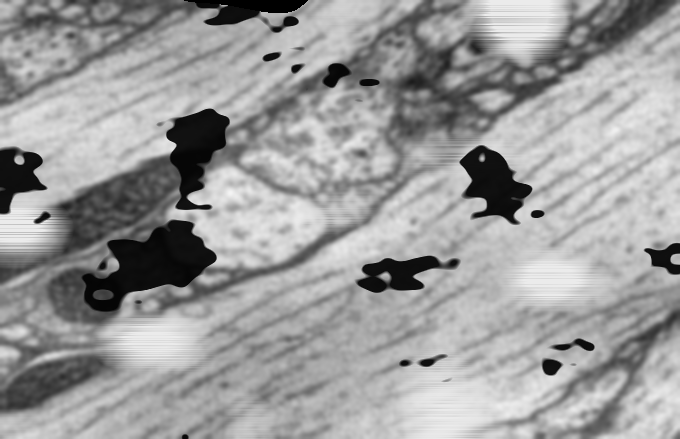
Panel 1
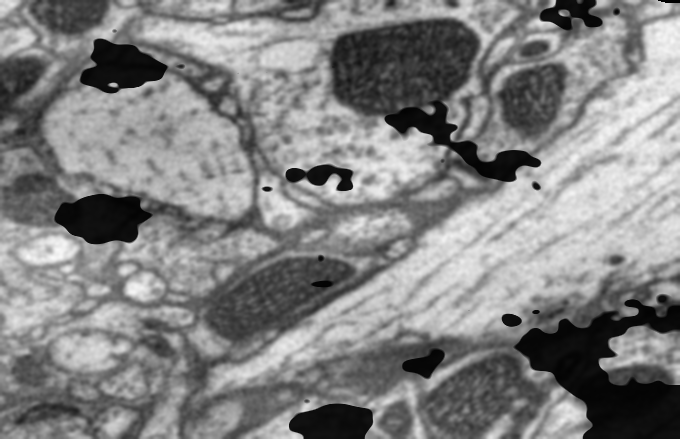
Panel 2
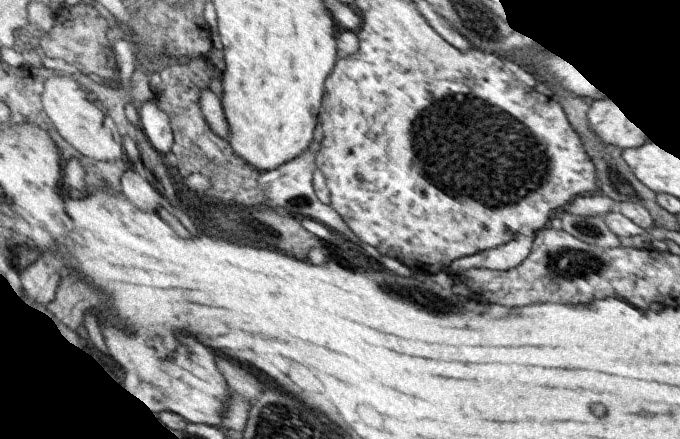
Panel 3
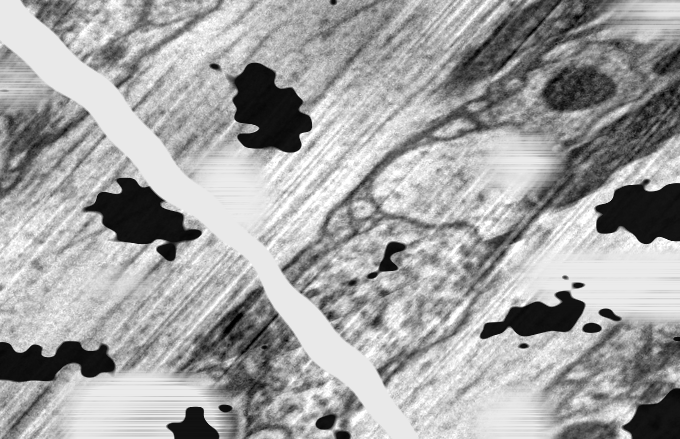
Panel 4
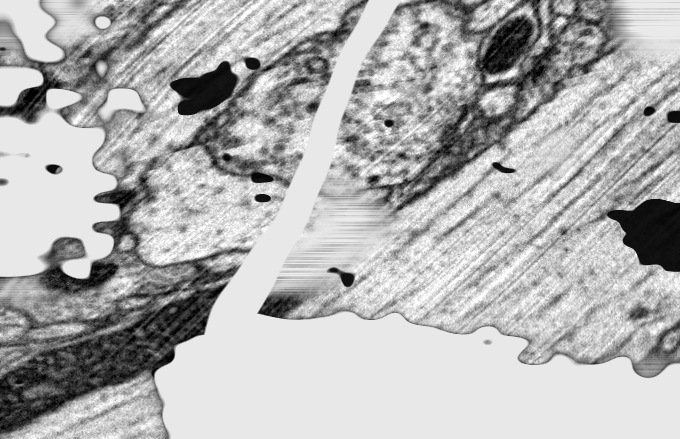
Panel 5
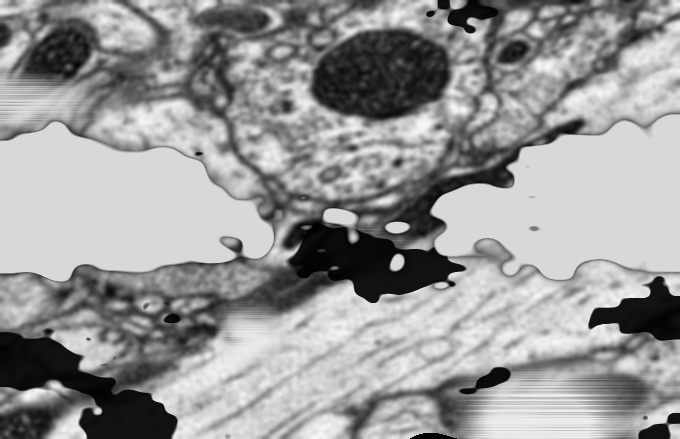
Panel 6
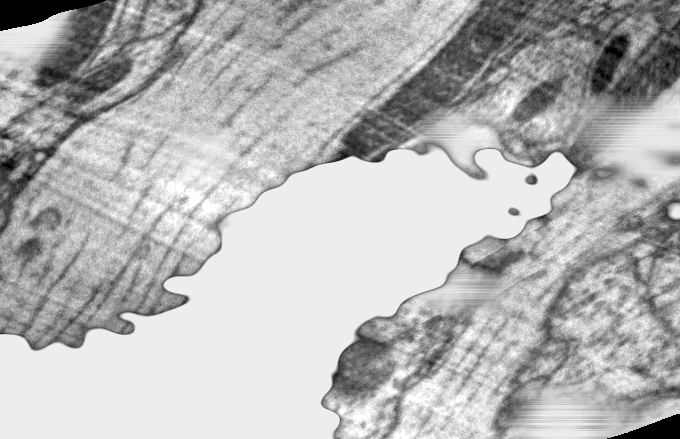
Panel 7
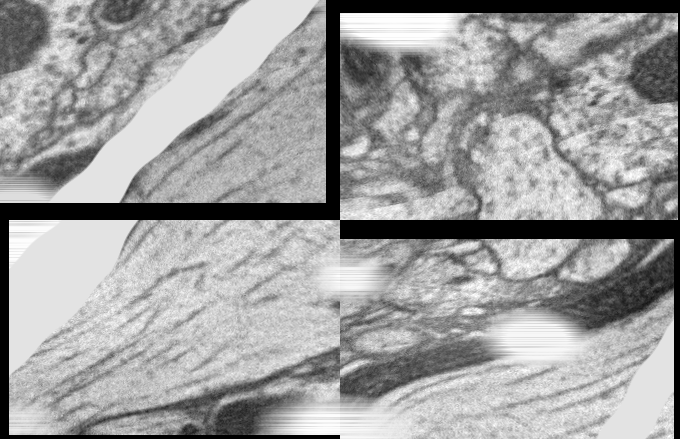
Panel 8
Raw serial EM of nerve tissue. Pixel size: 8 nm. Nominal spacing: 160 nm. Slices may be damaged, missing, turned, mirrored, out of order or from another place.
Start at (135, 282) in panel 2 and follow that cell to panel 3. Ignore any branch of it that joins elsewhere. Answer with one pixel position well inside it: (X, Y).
(156, 127)

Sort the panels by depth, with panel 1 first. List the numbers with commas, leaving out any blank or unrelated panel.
1, 4, 5, 7, 8, 6, 3, 2

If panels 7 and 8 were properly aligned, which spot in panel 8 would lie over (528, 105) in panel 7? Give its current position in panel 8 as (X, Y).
(454, 283)

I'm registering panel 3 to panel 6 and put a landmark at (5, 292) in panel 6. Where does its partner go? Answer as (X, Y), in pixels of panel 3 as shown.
(72, 21)

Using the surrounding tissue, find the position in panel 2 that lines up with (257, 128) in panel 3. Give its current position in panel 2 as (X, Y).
(214, 216)

